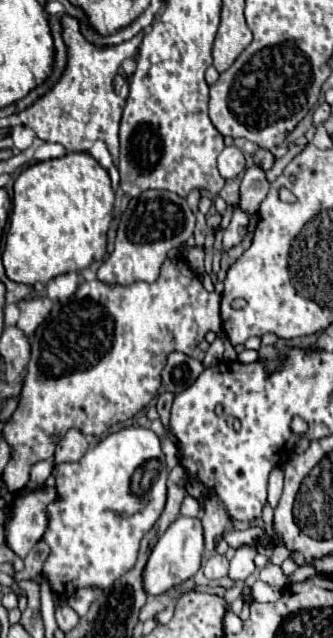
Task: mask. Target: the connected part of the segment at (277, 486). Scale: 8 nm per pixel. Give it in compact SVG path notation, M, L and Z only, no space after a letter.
M277 466L271 470L269 474L269 504L275 508L279 498L281 498L281 492L283 492L283 468Z

